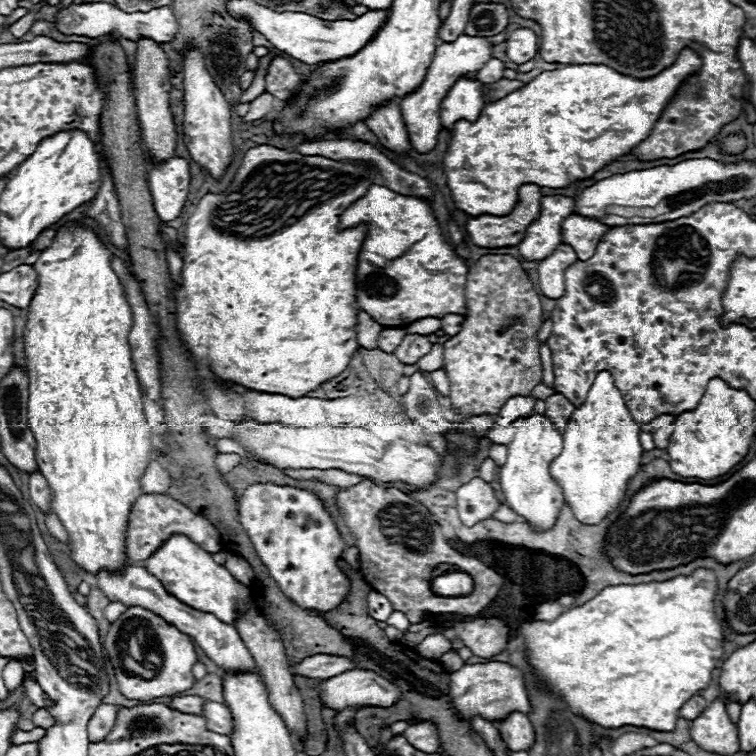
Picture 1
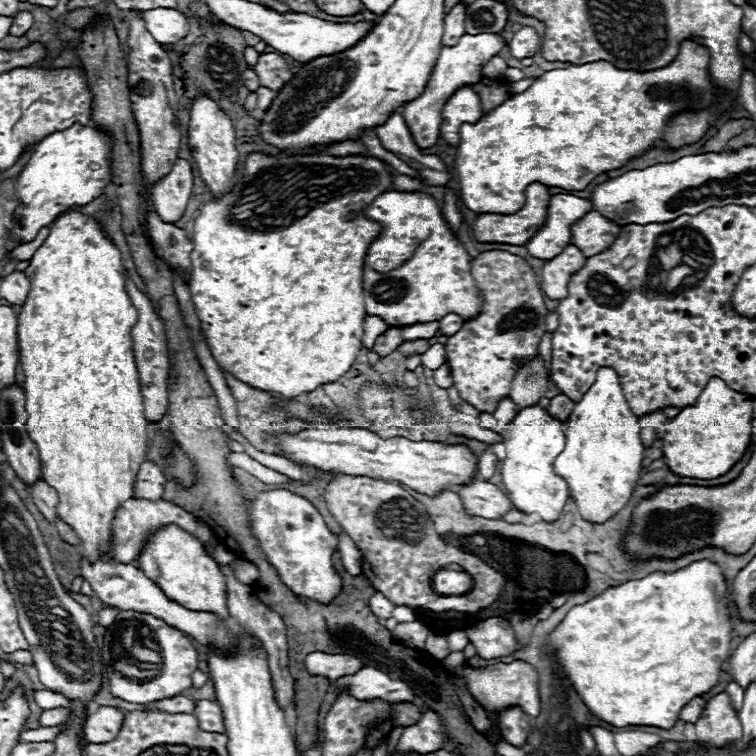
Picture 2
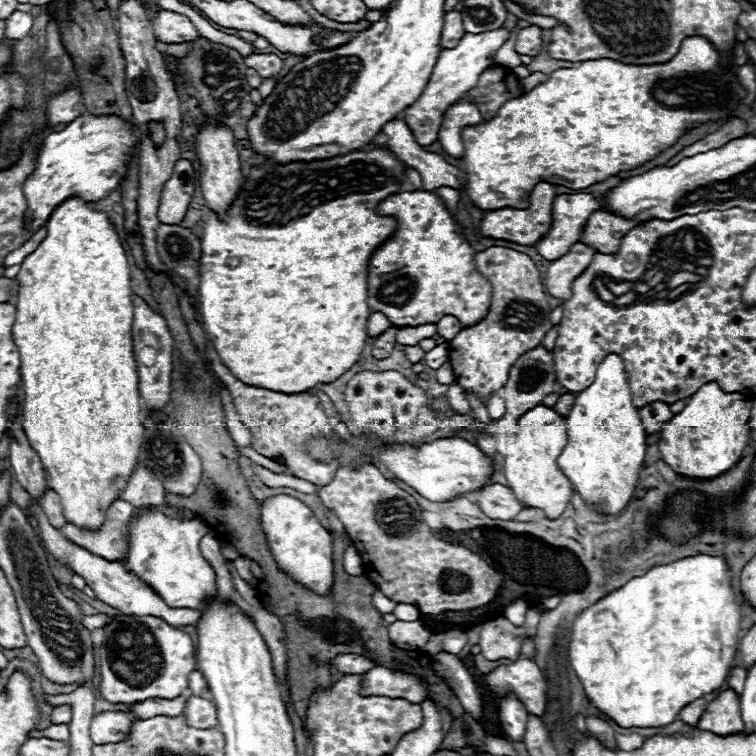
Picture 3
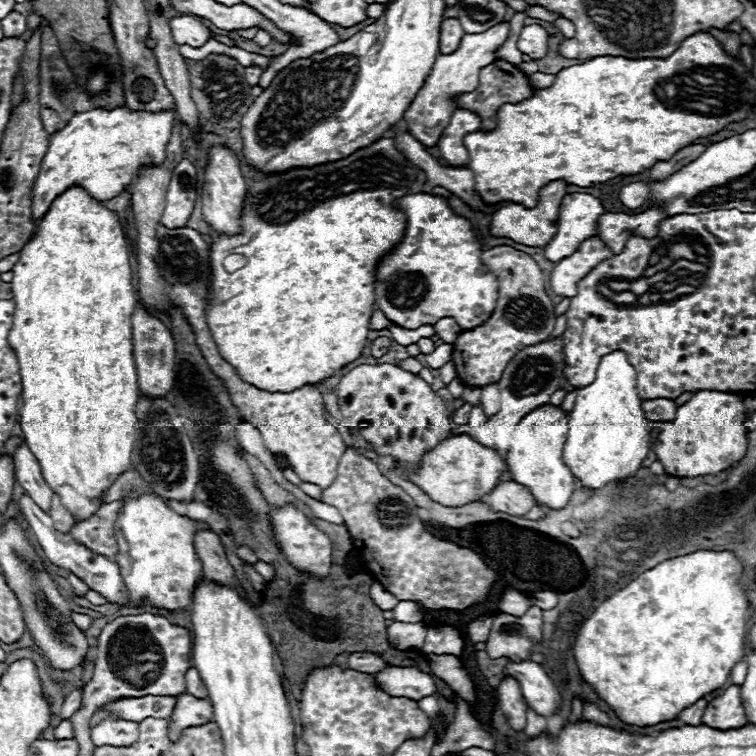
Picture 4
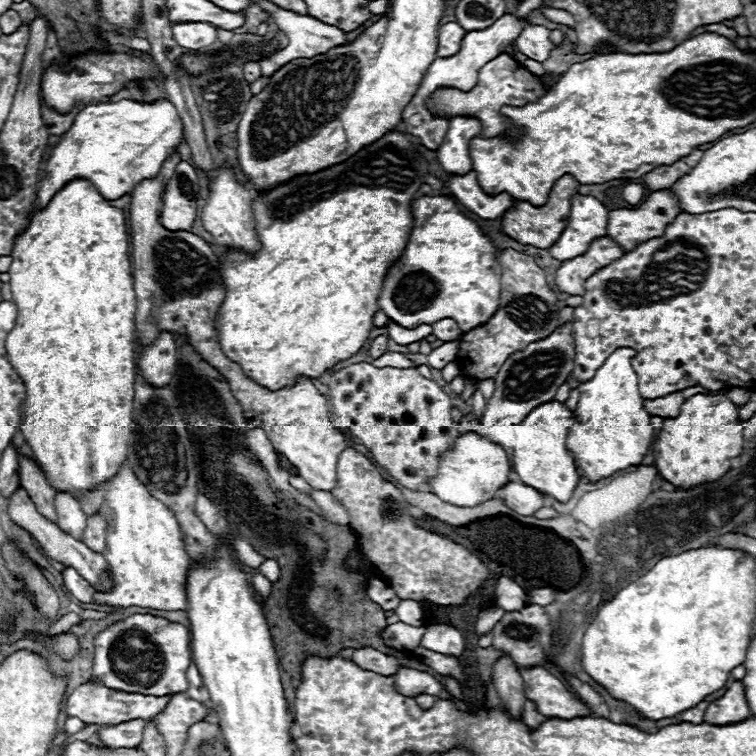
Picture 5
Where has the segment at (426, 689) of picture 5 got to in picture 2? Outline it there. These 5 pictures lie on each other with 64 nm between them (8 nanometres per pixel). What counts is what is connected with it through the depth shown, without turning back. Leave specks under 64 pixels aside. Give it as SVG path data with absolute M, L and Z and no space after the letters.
M362 668L354 674L336 680L336 692L348 690L356 700L384 700L384 702L410 702L414 698L408 684L402 680L390 680L376 668Z

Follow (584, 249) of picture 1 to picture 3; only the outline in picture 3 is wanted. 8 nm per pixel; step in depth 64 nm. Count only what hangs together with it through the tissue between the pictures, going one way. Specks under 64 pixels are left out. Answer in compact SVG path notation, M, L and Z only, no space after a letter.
M594 212L580 236L580 242L586 242L586 246L592 246L596 252L602 254L614 254L620 248L620 240L622 236L636 224L642 222L634 222L634 220L626 220L620 216L612 216L608 212Z

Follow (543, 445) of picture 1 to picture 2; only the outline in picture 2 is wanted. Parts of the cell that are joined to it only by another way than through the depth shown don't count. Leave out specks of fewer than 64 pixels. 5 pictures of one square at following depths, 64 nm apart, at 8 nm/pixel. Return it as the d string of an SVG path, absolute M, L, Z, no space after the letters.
M530 406L526 410L522 410L512 424L508 424L508 432L510 436L503 442L495 444L504 444L506 448L506 458L499 461L500 476L502 476L502 484L504 484L504 490L510 498L510 502L514 504L516 510L524 512L524 514L538 514L544 522L554 522L558 520L566 500L568 500L568 486L566 482L554 474L554 460L556 456L564 450L564 442L566 442L566 436L564 436L564 430L562 426L540 406Z

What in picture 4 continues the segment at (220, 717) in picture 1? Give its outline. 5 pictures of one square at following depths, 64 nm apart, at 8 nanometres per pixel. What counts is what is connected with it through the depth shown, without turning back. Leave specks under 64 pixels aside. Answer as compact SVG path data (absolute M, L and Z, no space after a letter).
M180 694L174 714L168 718L172 722L168 730L170 740L178 740L180 732L188 726L202 726L206 722L212 722L212 716L214 716L214 710L208 700L194 698L190 694Z

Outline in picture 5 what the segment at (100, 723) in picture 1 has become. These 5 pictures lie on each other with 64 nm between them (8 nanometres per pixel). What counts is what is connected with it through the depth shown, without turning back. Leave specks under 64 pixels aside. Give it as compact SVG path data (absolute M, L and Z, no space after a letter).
M128 720L114 726L102 726L98 730L98 738L102 746L114 746L114 748L134 748L142 740L144 720Z

